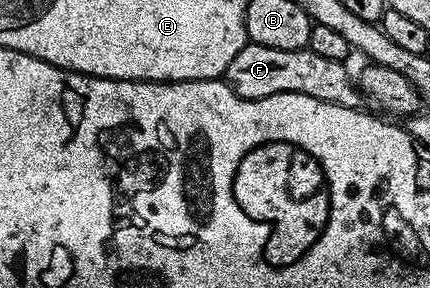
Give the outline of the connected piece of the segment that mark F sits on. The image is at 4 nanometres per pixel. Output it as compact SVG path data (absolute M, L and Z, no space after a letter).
M248 42L230 62L225 78L234 92L246 100L260 100L275 93L299 93L318 101L359 108L363 102L362 93L345 67L342 61L324 58L308 48L301 51L275 50Z

